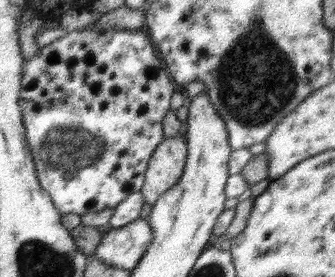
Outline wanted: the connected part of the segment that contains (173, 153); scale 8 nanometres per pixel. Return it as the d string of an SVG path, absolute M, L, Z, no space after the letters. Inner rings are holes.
M182 135L164 138L152 154L145 173L142 195L154 205L159 197L177 184L187 158L187 145Z

